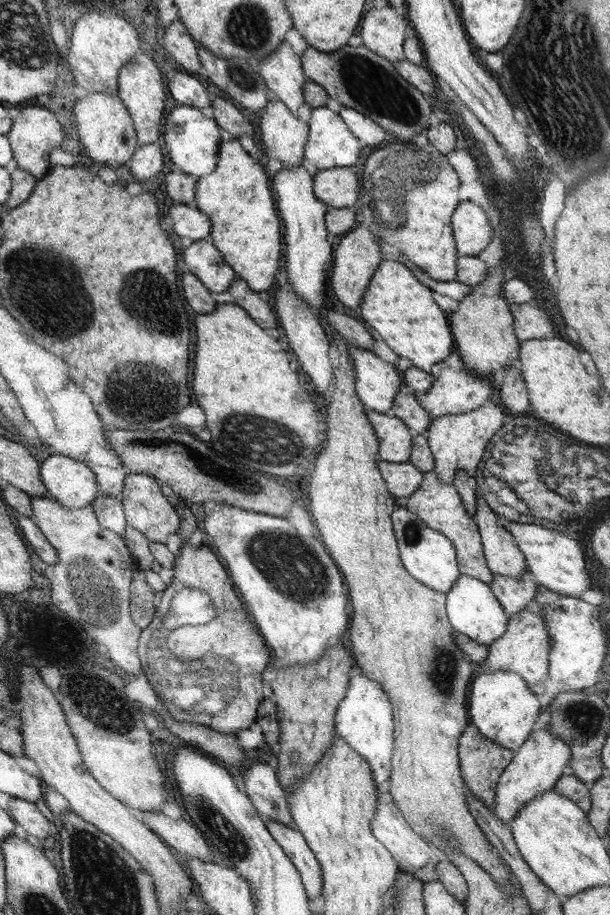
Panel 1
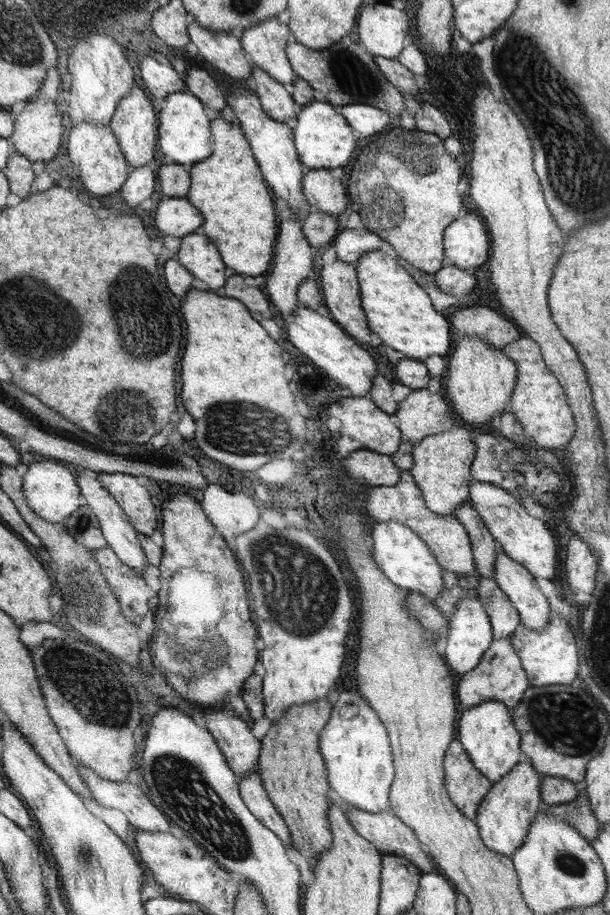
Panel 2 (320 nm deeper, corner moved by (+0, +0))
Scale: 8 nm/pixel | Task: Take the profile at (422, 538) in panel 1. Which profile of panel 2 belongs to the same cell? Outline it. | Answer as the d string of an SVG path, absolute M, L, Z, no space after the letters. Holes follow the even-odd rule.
M394 520L376 522L371 525L371 540L373 540L374 562L396 586L414 591L432 601L441 597L444 588L444 569L438 565L429 546L413 530L410 530L410 527Z

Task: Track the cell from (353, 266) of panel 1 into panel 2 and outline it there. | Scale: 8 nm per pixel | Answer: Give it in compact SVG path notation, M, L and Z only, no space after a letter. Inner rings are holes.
M336 259L332 264L323 266L320 270L320 289L326 308L334 317L331 320L334 320L338 326L346 331L346 334L349 334L360 345L370 349L372 332L368 328L364 309L362 309L355 263L340 262Z

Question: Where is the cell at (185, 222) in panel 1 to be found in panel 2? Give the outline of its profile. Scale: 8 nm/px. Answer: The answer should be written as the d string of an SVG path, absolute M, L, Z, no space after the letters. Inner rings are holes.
M166 197L160 200L154 226L160 230L161 236L183 237L194 233L202 226L202 214L194 208L186 198Z

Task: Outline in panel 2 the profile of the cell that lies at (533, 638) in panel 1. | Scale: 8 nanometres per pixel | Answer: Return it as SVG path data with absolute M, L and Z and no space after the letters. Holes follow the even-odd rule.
M511 636L507 638L496 638L482 655L478 666L474 670L463 674L456 686L456 698L459 704L468 709L478 706L483 702L496 700L506 705L512 712L525 695L525 690L530 686L526 671L522 668L517 650L511 645Z

